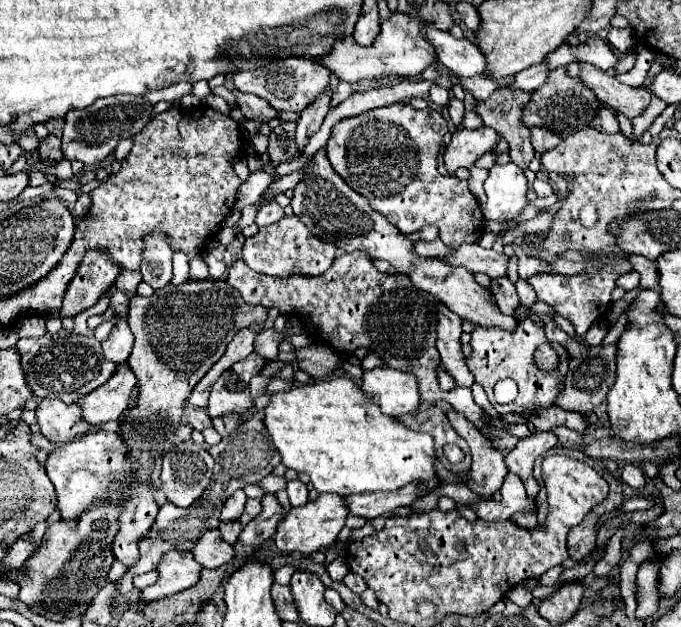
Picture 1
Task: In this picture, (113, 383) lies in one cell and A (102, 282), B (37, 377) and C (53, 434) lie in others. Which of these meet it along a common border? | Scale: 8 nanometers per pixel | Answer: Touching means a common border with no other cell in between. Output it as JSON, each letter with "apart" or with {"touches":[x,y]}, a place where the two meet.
{"A":"apart","B":{"touches":[99,385]},"C":{"touches":[82,415]}}

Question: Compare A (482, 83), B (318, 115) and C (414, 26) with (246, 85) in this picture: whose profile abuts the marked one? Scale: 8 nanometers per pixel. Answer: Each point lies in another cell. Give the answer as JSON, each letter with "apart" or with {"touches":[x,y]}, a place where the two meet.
{"A":"apart","B":{"touches":[314,100]},"C":{"touches":[321,65]}}

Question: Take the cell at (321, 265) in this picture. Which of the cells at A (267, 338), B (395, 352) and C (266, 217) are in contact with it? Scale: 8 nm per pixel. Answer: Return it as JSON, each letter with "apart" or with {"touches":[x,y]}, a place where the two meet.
{"A":"apart","B":{"touches":[286,276]},"C":{"touches":[273,223]}}

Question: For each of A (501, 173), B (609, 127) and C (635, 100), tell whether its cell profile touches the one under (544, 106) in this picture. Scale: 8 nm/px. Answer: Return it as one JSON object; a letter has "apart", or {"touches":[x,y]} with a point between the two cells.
{"A":"apart","B":{"touches":[596,114]},"C":{"touches":[591,90]}}

